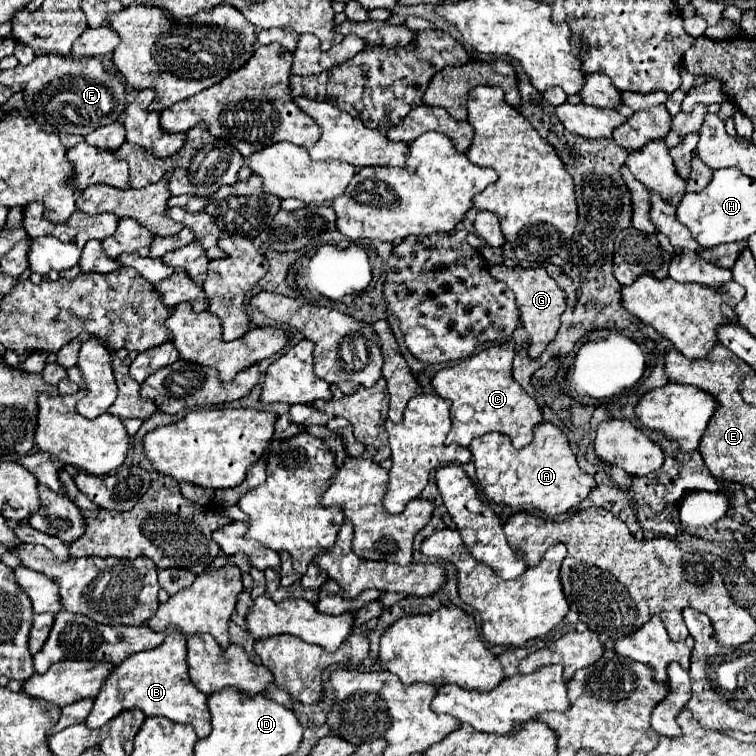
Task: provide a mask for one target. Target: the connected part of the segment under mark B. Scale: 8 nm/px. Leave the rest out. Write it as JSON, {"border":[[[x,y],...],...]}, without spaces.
{"border":[[[173,632],[165,642],[153,650],[139,652],[129,656],[129,660],[115,666],[113,674],[103,684],[101,692],[95,698],[93,712],[85,724],[89,728],[99,728],[123,710],[139,708],[145,716],[165,716],[173,722],[191,724],[199,738],[209,736],[211,732],[211,714],[207,708],[207,696],[197,690],[189,678],[187,670],[187,640],[183,634]]]}

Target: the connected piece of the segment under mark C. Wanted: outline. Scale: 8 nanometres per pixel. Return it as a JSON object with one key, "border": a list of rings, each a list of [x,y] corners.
{"border":[[[505,342],[499,346],[491,346],[465,358],[463,362],[439,370],[431,386],[433,390],[451,400],[451,420],[453,428],[447,434],[445,444],[457,442],[461,446],[469,446],[473,438],[479,438],[487,432],[501,432],[511,436],[515,448],[521,448],[533,440],[533,428],[543,420],[543,412],[539,404],[515,382],[513,370],[513,354],[515,342]]]}

